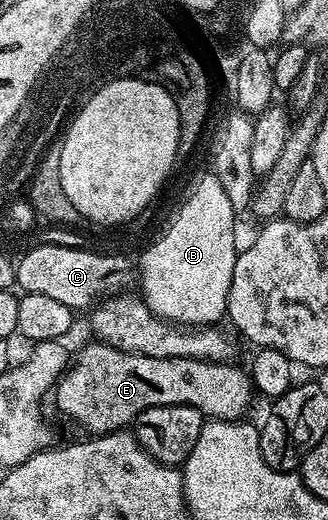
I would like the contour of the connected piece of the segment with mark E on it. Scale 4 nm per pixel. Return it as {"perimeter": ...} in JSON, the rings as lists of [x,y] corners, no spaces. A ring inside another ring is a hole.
{"perimeter":[[[92,341],[85,348],[82,349],[78,355],[72,356],[71,362],[68,367],[65,368],[64,375],[61,376],[57,381],[55,388],[55,396],[57,395],[57,407],[66,415],[69,419],[74,419],[81,427],[86,427],[86,432],[92,433],[93,435],[107,435],[111,431],[119,431],[128,428],[132,424],[133,420],[139,417],[139,413],[146,411],[148,407],[194,407],[199,409],[202,415],[209,419],[236,419],[240,420],[241,415],[249,407],[249,402],[255,399],[255,388],[253,380],[246,368],[233,367],[232,362],[227,363],[212,363],[211,361],[199,361],[198,359],[160,359],[159,357],[147,357],[146,355],[136,355],[135,353],[127,353],[126,351],[120,351],[115,349],[111,345],[100,341]]]}

